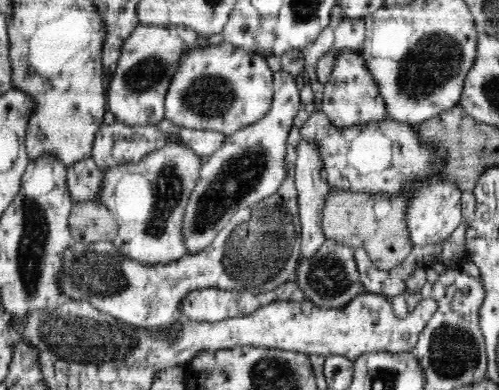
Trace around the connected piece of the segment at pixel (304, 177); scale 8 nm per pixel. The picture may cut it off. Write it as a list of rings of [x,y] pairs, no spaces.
[[[303,139],[299,141],[295,165],[294,182],[298,191],[298,208],[301,220],[301,260],[304,260],[311,257],[326,240],[323,226],[321,226],[321,215],[330,187],[323,179],[322,159],[320,159],[318,148],[315,148],[314,141],[304,141]]]

